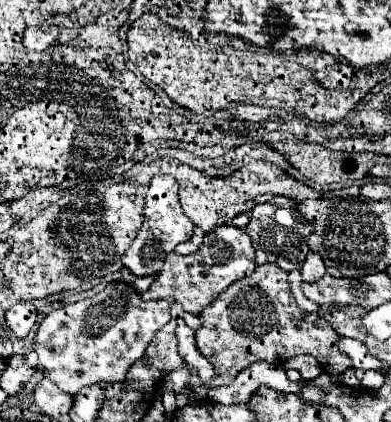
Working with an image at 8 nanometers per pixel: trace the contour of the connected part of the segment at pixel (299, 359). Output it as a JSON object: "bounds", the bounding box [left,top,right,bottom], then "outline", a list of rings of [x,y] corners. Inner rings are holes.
{"bounds":[282,355,322,381],"outline":[[[310,355],[294,356],[286,360],[282,366],[286,370],[298,370],[305,381],[312,380],[322,373],[322,368],[318,361]]]}

